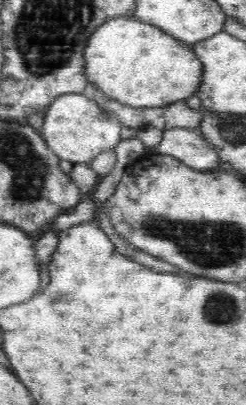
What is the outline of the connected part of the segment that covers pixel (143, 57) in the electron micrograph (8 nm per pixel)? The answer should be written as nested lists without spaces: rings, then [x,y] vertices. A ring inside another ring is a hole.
[[[136,16],[115,17],[101,24],[89,38],[84,55],[87,80],[97,84],[99,90],[113,100],[133,108],[165,107],[179,103],[179,100],[193,96],[203,80],[203,63],[199,62],[191,44],[180,41],[157,26],[140,22]]]

